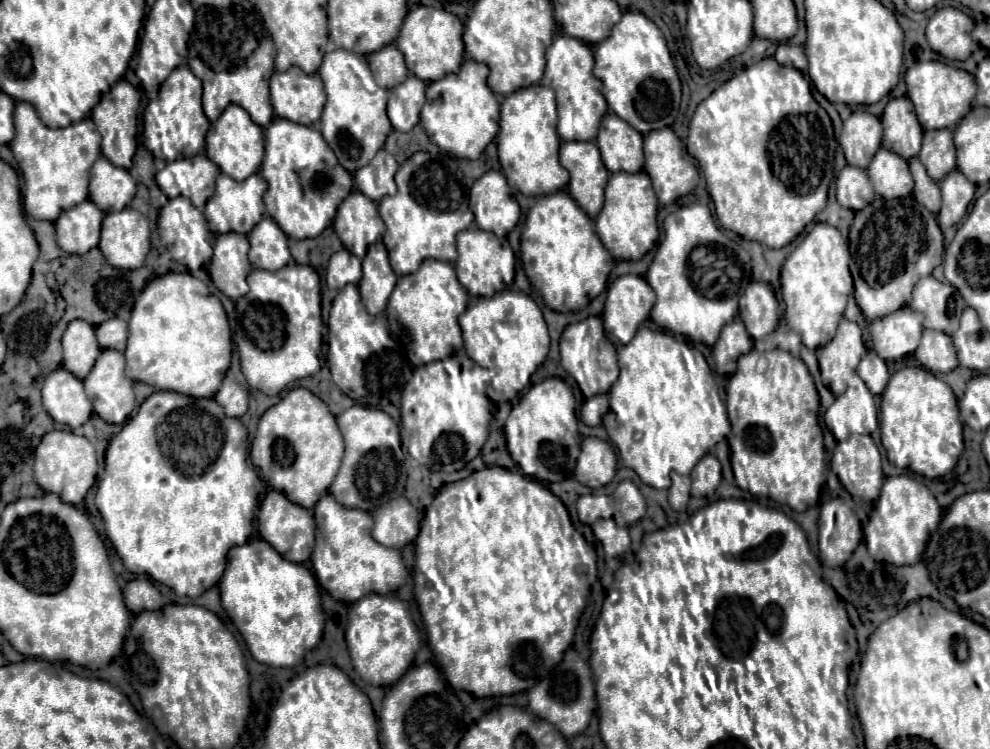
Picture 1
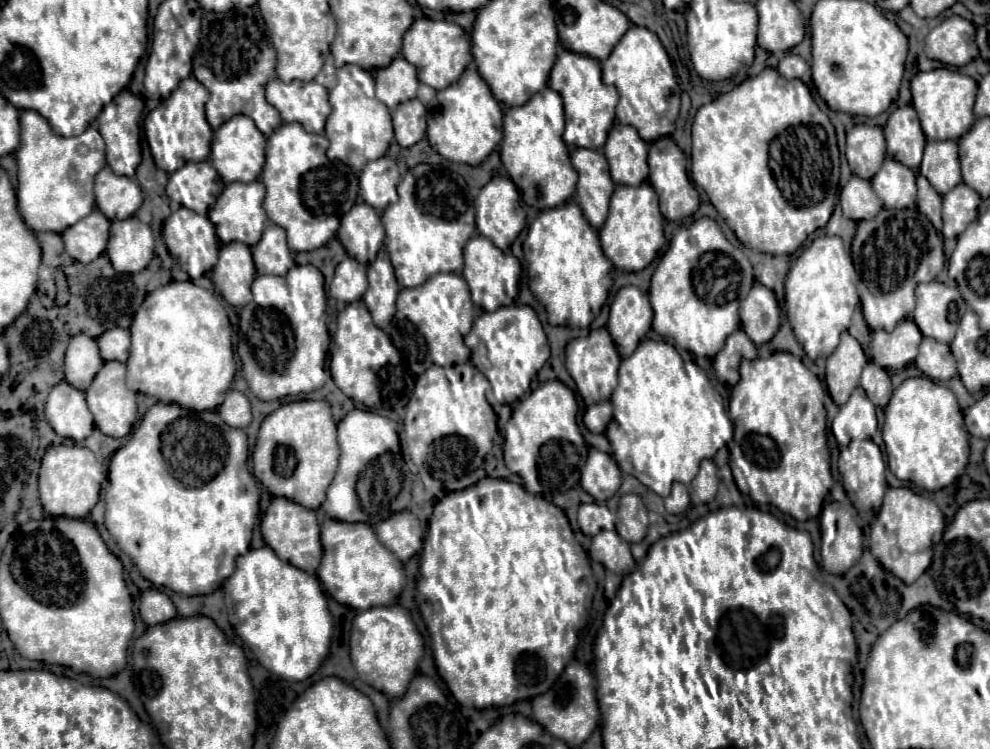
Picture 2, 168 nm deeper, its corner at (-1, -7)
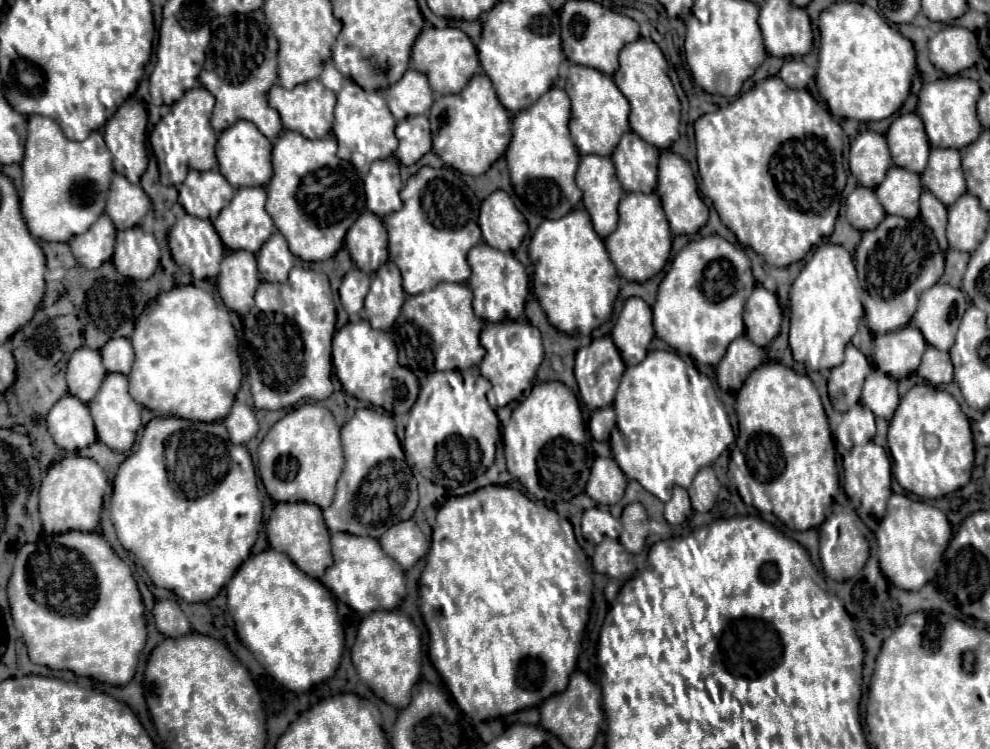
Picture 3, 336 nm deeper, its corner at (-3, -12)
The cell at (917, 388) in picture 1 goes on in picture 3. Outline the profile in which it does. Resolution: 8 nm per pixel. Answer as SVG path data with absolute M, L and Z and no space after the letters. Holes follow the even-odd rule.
M919 384L913 386L899 402L899 408L895 410L893 420L889 422L889 452L893 456L893 474L897 482L907 490L917 494L919 498L941 498L945 494L951 494L959 488L963 488L973 470L973 436L969 418L963 414L957 400L931 384Z

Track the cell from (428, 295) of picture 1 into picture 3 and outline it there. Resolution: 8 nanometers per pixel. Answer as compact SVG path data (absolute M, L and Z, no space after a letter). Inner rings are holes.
M437 284L433 290L417 296L407 296L403 312L391 334L399 348L401 366L409 368L417 378L425 378L435 370L465 372L479 366L485 350L479 344L483 322L473 314L473 296L467 284Z

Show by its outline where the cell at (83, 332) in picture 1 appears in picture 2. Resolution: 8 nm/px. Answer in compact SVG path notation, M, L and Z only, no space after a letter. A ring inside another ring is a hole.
M85 333L73 335L65 351L65 381L85 391L101 365L103 359L97 351L97 341Z

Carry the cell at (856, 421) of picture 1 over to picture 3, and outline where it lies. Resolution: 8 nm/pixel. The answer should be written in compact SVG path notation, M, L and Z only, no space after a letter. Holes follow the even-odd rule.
M863 404L851 408L843 414L843 420L835 432L835 438L845 448L853 448L855 444L865 444L875 436L875 416Z

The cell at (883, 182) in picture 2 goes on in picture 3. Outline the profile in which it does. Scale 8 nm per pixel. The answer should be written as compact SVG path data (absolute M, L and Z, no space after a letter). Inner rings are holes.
M891 166L887 180L883 180L875 192L887 214L903 216L907 220L915 220L919 216L919 196L923 192L919 174Z

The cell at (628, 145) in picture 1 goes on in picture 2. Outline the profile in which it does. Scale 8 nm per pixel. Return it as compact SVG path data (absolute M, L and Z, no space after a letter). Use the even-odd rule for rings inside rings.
M615 123L609 131L603 153L615 183L637 187L647 181L647 143L629 125Z

